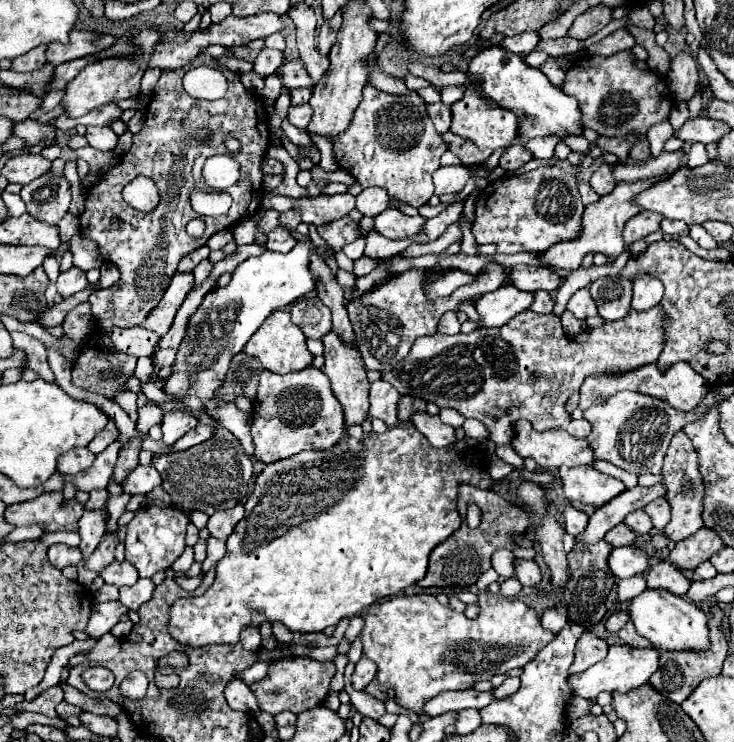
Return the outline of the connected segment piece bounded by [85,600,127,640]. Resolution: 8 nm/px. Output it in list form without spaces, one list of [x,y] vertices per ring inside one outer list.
[[[119,600],[113,602],[103,602],[97,604],[93,608],[93,622],[87,624],[87,634],[95,640],[99,640],[105,632],[109,632],[121,618],[121,614],[125,614],[127,608],[123,608],[123,604],[119,604]]]

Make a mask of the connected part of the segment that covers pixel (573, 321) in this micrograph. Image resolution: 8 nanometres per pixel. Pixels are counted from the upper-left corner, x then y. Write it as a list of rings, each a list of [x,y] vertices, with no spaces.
[[[567,310],[561,314],[561,322],[563,322],[563,330],[567,332],[569,338],[571,338],[571,336],[577,336],[579,332],[583,332],[583,330],[587,328],[585,322],[581,322],[579,318],[571,316],[571,312],[567,312]]]

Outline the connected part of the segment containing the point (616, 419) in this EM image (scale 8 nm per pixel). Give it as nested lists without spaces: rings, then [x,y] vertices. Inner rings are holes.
[[[619,392],[611,396],[607,402],[585,410],[585,418],[593,424],[593,430],[587,440],[595,452],[595,458],[599,460],[607,460],[633,474],[659,474],[663,466],[663,456],[673,434],[681,430],[685,424],[697,420],[705,412],[705,408],[713,406],[715,402],[717,398],[709,392],[701,400],[697,410],[677,412],[659,398],[639,392]]]

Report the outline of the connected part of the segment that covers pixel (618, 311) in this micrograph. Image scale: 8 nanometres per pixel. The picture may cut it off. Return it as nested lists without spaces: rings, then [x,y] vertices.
[[[605,276],[591,284],[591,296],[605,320],[625,318],[631,310],[633,284],[623,276]]]

